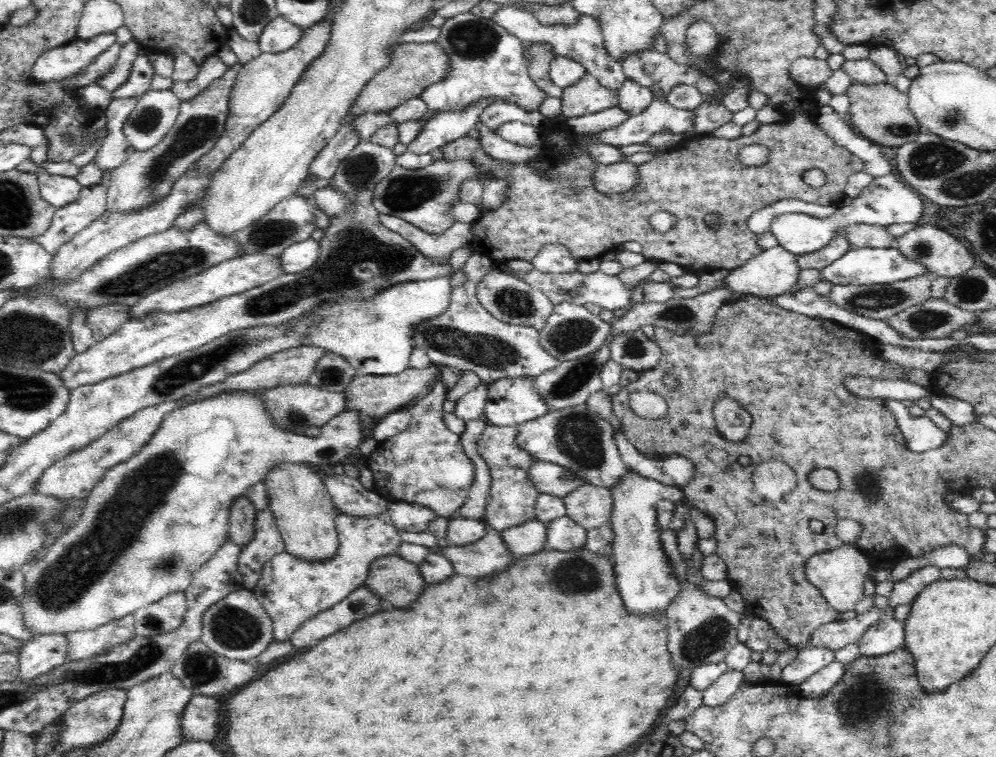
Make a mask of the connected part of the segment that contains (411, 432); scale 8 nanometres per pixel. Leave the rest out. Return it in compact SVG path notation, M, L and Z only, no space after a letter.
M438 378L428 394L418 398L409 406L411 420L407 429L392 437L379 442L372 454L367 458L367 466L374 475L375 490L390 501L406 501L422 504L431 508L437 516L450 518L452 514L464 504L468 498L468 489L472 486L475 476L475 466L472 459L466 454L461 443L461 435L450 431L442 421L444 400L447 399L447 388Z

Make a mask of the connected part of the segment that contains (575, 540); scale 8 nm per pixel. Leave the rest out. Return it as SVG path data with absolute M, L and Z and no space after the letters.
M568 515L557 518L548 524L548 542L544 545L546 551L560 552L577 551L584 548L587 542L587 532Z

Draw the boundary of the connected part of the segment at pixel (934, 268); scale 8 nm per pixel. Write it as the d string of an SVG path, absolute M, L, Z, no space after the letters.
M920 225L894 238L894 246L912 262L925 266L932 277L947 277L948 279L965 274L978 262L974 255L954 237L954 235L932 225Z

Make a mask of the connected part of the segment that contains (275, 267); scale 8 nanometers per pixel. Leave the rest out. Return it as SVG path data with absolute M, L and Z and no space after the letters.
M263 252L242 254L238 258L218 264L202 274L172 282L168 287L162 288L158 292L152 292L140 304L136 304L131 308L131 318L142 318L154 309L163 310L164 312L178 312L179 310L205 306L224 296L233 296L260 288L260 286L264 286L272 280L278 280L280 276L284 275L282 261L280 261L279 256L264 254Z

